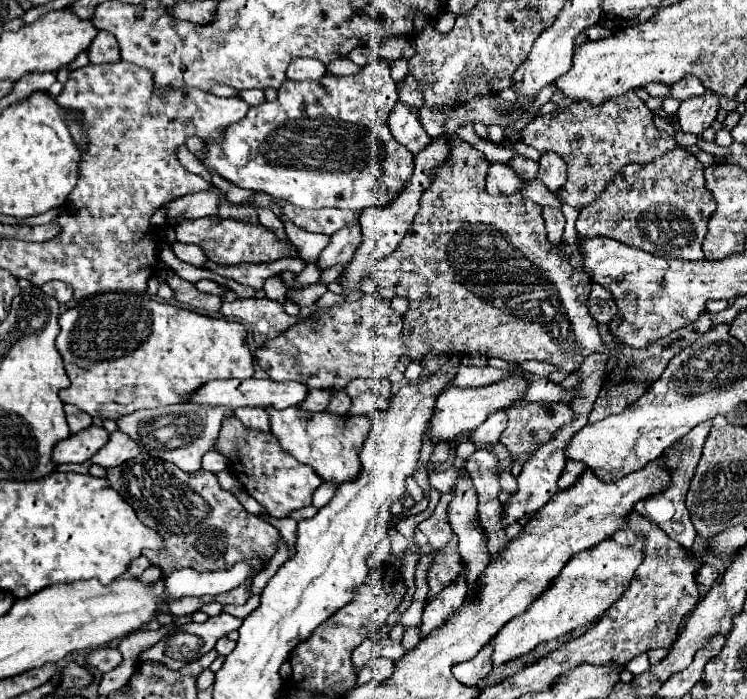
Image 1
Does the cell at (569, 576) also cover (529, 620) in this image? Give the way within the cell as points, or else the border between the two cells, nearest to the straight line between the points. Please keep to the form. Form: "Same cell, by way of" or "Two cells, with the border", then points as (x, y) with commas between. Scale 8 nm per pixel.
Same cell, by way of (555, 605)

